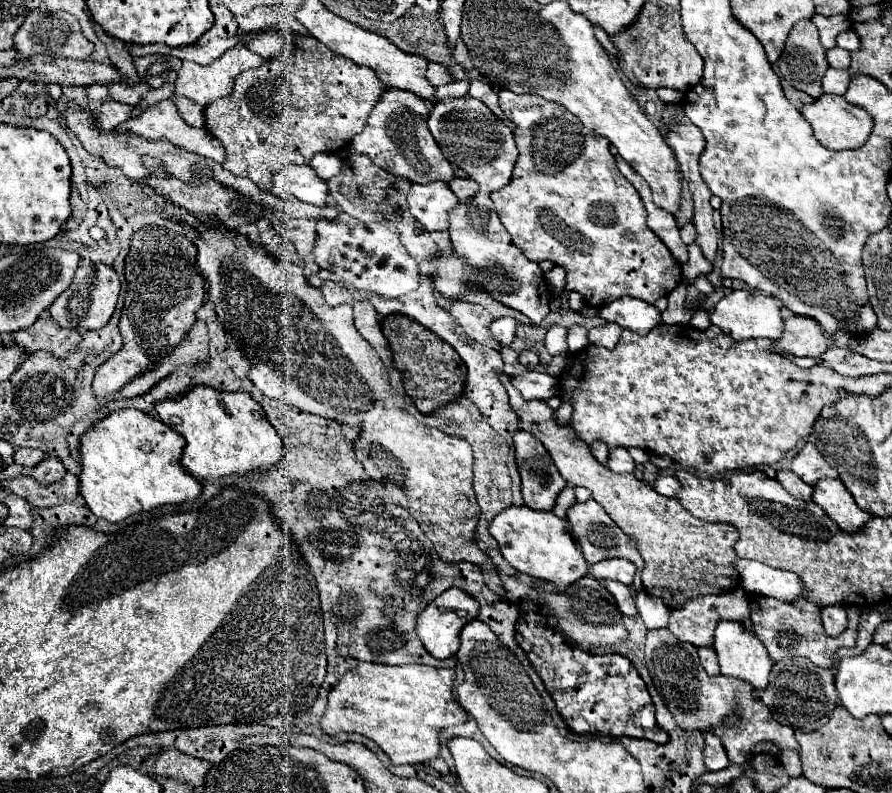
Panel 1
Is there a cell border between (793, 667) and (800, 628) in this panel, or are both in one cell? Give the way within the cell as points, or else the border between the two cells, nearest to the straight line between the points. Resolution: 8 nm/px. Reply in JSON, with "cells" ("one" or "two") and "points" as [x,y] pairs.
{"cells":"two","points":[[773,663],[779,662],[784,658],[803,656],[809,658],[810,662],[823,669],[836,666]]}

